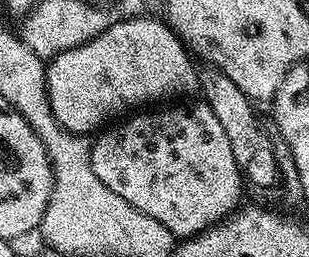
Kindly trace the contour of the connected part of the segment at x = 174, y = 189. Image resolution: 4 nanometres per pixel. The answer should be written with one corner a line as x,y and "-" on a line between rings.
189,101
176,102
176,107
169,107
173,105
160,106
158,108
160,111
153,111
157,109
143,109
138,113
128,114
122,121
100,130
94,136
91,145
91,164
93,165
93,173
97,173
97,178
109,189
113,189
113,193
117,193
117,197
125,197
125,201
129,201
129,205
133,205
133,209
141,209
141,213
153,217
153,221
161,221
161,225
165,225
165,229
169,229
169,233
175,235
176,240
179,241
200,235
208,227
213,227
220,223
222,219
227,218
232,211
240,206
241,200
239,198
243,195
243,187
245,188
243,172
240,171
239,163
233,157
233,149
229,146
229,137
225,137
225,129
218,123
217,116
213,114
213,109
209,109
209,105
202,101
196,101
196,103
185,102

